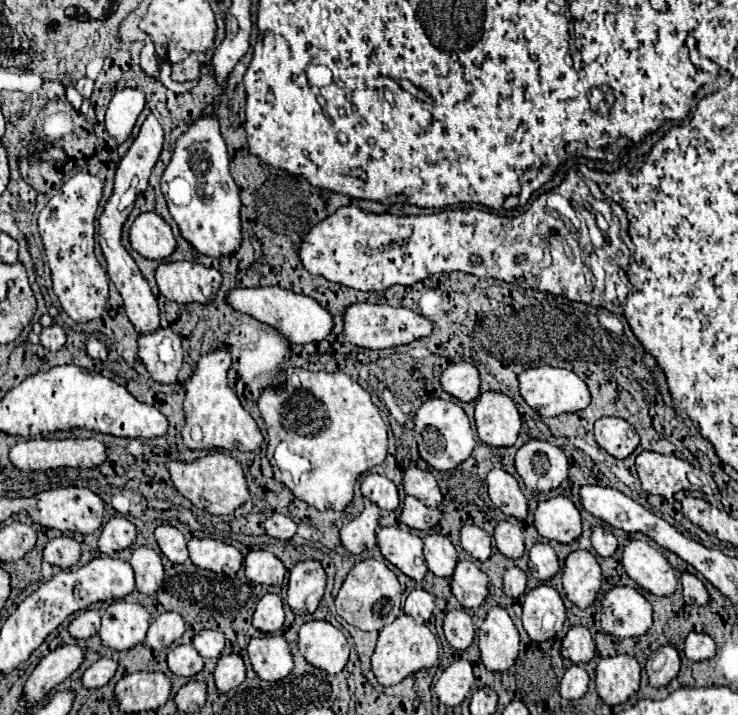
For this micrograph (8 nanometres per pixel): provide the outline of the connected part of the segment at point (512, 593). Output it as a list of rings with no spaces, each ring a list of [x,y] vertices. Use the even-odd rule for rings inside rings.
[[[518,567],[508,569],[504,573],[504,593],[508,597],[512,597],[512,599],[518,599],[518,597],[522,597],[524,589],[526,589],[526,575],[524,575],[524,571],[520,571]]]

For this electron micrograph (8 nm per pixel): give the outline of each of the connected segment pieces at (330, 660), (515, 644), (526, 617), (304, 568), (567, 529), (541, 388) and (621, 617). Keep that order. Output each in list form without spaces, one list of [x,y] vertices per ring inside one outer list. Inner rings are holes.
[[[308,621],[298,631],[298,651],[310,665],[336,675],[348,663],[350,645],[344,633],[328,621]]]
[[[492,607],[480,627],[480,659],[494,673],[508,671],[520,651],[520,635],[502,607]]]
[[[540,585],[526,593],[522,605],[522,625],[532,641],[552,639],[566,621],[566,609],[560,593],[550,585]]]
[[[302,561],[294,565],[288,579],[286,603],[296,615],[316,611],[326,587],[326,573],[318,561]]]
[[[566,497],[542,501],[534,511],[534,525],[542,537],[558,543],[572,543],[582,533],[580,511]]]
[[[550,365],[532,367],[518,375],[518,383],[520,383],[518,387],[520,387],[522,399],[544,417],[556,417],[560,413],[580,411],[580,409],[588,407],[588,403],[590,403],[590,393],[588,393],[586,383],[568,369],[558,369],[558,367],[550,367]]]
[[[614,587],[602,601],[600,625],[618,639],[644,635],[652,627],[652,605],[632,587]]]

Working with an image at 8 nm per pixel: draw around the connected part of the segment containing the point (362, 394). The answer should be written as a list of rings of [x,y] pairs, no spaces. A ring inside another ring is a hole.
[[[290,369],[288,373],[292,375],[282,391],[268,387],[258,399],[258,409],[270,437],[268,459],[272,461],[274,453],[276,463],[290,471],[290,465],[296,465],[292,453],[306,457],[312,465],[310,473],[306,473],[300,483],[294,483],[290,477],[284,477],[280,483],[318,511],[344,511],[354,497],[356,479],[368,469],[380,465],[388,455],[386,423],[382,421],[378,407],[372,403],[370,393],[346,373],[308,369]]]

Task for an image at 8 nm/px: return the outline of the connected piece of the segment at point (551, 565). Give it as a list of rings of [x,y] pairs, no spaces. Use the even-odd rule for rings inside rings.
[[[536,543],[530,549],[530,565],[540,581],[550,581],[558,573],[558,557],[548,543]]]

